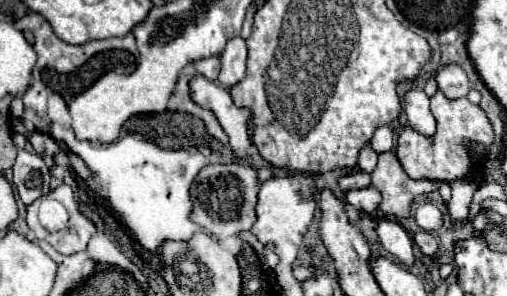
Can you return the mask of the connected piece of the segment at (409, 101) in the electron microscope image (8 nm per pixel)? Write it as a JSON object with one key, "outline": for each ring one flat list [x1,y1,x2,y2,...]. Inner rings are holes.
{"outline":[[409,89,405,93,405,113,407,113,407,121,413,129,417,129,419,133,431,137,435,133,435,117,429,111,429,97,423,91,415,91]]}

